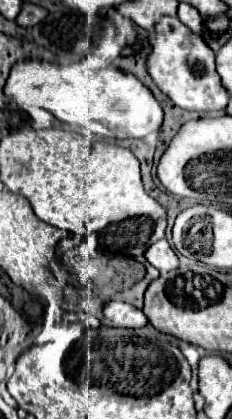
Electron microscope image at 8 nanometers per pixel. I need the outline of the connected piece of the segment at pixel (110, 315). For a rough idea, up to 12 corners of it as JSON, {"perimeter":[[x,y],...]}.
{"perimeter":[[108,302],[98,318],[104,326],[142,328],[144,312],[126,302]]}

